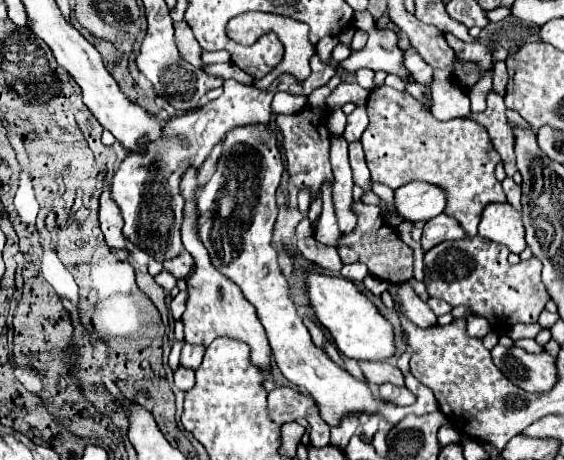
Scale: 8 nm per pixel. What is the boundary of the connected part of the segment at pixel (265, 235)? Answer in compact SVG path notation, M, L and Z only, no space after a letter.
M245 124L227 132L223 156L219 158L217 170L205 184L197 202L201 212L199 236L211 254L213 266L237 282L245 298L257 308L257 316L267 332L279 370L289 382L313 396L321 408L321 418L329 426L339 426L339 422L349 414L383 414L383 418L395 426L407 414L427 414L435 410L435 396L425 386L417 386L417 402L411 406L383 402L373 396L365 380L351 376L313 344L307 326L297 314L297 306L289 298L287 278L283 276L277 252L271 246L273 224L277 218L275 192L284 170L281 144L267 124Z

